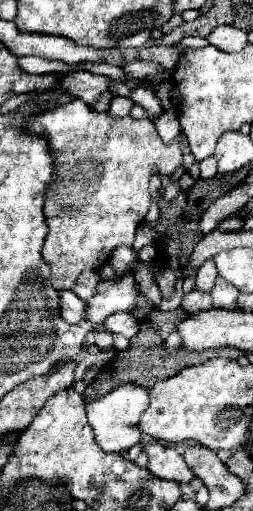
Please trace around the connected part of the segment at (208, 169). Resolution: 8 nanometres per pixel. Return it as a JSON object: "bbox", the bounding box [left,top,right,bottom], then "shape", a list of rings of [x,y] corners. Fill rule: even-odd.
{"bbox":[199,156,217,180],"shape":[[[209,156],[209,158],[205,158],[201,164],[199,164],[199,176],[203,178],[203,180],[209,180],[209,178],[215,178],[217,176],[217,162],[215,162],[215,158],[213,156]]]}

